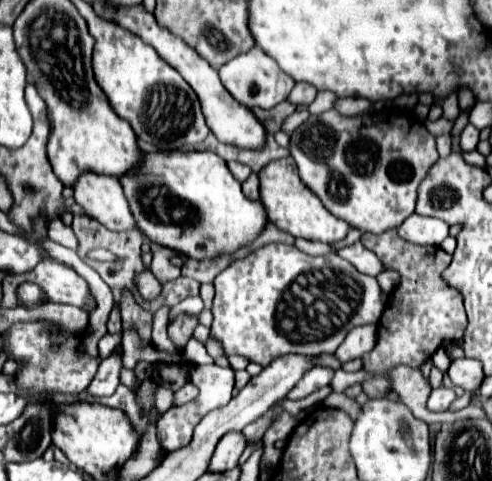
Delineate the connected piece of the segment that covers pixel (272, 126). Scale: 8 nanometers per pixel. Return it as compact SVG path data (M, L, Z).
M283 101L283 103L275 105L275 107L273 107L273 109L269 109L269 111L259 109L259 107L253 107L251 111L259 117L259 121L267 127L267 131L269 131L269 133L277 133L277 131L281 131L283 121L285 121L285 119L287 119L295 109L297 109L295 105L291 105L289 101Z

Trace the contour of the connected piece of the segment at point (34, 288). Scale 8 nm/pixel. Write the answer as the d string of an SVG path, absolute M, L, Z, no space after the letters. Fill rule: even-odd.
M21 283L17 295L19 295L19 307L31 309L31 307L47 303L47 299L43 299L43 289L33 283Z

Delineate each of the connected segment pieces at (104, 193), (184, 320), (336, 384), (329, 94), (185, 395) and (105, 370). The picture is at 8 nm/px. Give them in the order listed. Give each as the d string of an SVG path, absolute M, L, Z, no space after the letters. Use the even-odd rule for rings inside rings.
M85 173L75 183L75 201L91 219L99 219L111 231L137 229L123 187L115 177Z
M189 313L177 315L177 317L171 321L171 325L169 325L169 335L171 335L173 343L183 349L183 347L187 345L189 337L193 335L193 329L195 329L197 325L199 325L199 321L197 321L195 315L189 315Z
M337 369L335 375L333 375L333 381L331 381L331 387L333 391L341 393L345 387L349 385L355 385L355 383L363 383L369 375L365 371L357 371L357 373L345 373L343 369Z
M321 91L321 93L317 93L315 101L309 105L309 113L311 115L321 115L323 111L331 109L335 105L335 101L337 101L337 95L333 91Z
M185 383L179 391L175 391L175 399L173 399L173 405L181 405L181 403L187 403L191 399L197 397L197 387L191 385L191 383Z
M111 353L109 359L101 361L97 375L93 377L93 381L87 387L87 393L95 397L113 395L119 385L119 369L121 369L121 357L117 357L117 353Z

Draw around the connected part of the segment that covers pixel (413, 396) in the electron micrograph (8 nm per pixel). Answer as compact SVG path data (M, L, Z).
M395 367L391 371L391 387L399 393L401 401L413 411L417 419L423 419L425 423L445 423L445 421L457 421L465 415L469 415L469 409L463 409L459 413L431 413L425 407L425 401L431 393L431 385L423 379L419 369L411 367Z

